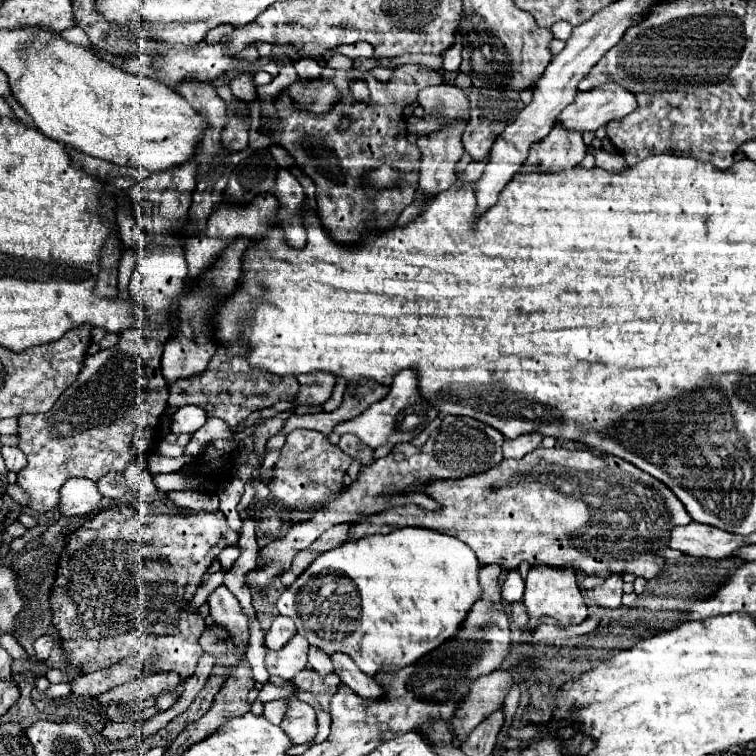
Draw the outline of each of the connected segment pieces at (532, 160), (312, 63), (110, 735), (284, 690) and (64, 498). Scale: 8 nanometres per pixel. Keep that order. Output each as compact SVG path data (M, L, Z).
M555 126L545 140L535 144L529 152L529 158L525 162L525 172L553 172L553 170L571 170L573 166L579 166L585 158L587 148L583 144L581 134L563 130L561 126Z
M301 58L294 64L301 79L316 79L322 73L323 61L319 59Z
M109 722L103 730L101 730L101 736L107 738L107 740L121 740L121 738L127 738L133 734L133 728L141 726L139 722L125 722L125 724L115 724L115 722Z
M285 682L283 686L277 686L277 684L265 684L263 690L259 692L259 698L261 702L269 702L269 700L277 700L277 698L289 698L293 694L293 688L291 682Z
M69 478L65 486L61 486L61 504L57 506L61 516L83 516L97 508L101 494L97 484L85 478Z

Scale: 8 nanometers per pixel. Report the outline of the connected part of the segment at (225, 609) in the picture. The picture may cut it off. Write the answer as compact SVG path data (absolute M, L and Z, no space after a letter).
M219 586L209 596L207 602L211 606L209 616L213 618L213 622L225 626L227 630L233 630L233 628L245 630L245 622L249 622L249 620L247 620L245 612L241 610L239 602L235 602L235 596L225 586Z

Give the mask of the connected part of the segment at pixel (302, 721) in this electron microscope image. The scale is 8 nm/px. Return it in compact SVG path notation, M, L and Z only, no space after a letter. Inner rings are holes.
M293 696L289 702L289 710L285 712L285 718L281 722L281 728L285 730L285 734L289 734L293 744L311 742L317 734L317 720L313 706Z

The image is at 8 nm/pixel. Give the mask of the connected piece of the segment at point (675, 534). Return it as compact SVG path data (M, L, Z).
M687 524L671 528L669 546L687 556L721 560L731 556L733 550L751 544L751 538L743 538L707 524Z

